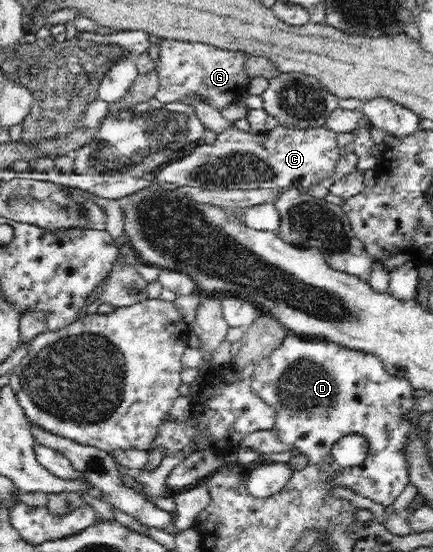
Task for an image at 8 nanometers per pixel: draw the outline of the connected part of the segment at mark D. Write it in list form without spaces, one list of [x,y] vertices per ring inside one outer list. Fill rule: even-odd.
[[[291,333],[277,350],[260,361],[253,373],[253,380],[253,390],[257,390],[270,405],[277,407],[278,419],[275,428],[279,430],[279,436],[291,445],[291,448],[298,449],[298,453],[307,455],[309,461],[323,464],[327,470],[334,470],[337,462],[332,461],[333,457],[330,455],[335,443],[341,437],[351,434],[365,437],[368,441],[367,457],[359,465],[346,468],[345,473],[337,475],[339,484],[345,484],[345,487],[385,507],[391,505],[409,485],[410,477],[404,460],[403,442],[407,432],[411,427],[417,426],[417,422],[405,419],[404,415],[413,407],[416,399],[413,399],[409,384],[404,379],[389,377],[372,355],[349,350],[334,342],[311,341]]]

